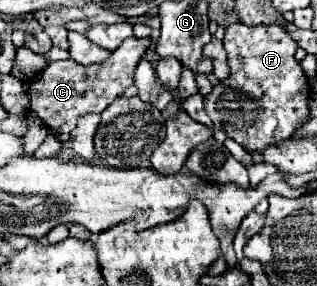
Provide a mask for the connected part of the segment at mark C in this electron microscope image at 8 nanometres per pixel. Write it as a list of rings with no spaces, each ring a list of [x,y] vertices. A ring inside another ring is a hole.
[[[126,39],[108,61],[98,65],[80,65],[74,59],[52,61],[44,67],[36,77],[30,79],[30,115],[38,117],[50,131],[54,133],[70,133],[76,127],[76,119],[84,113],[100,113],[104,111],[116,97],[120,97],[134,79],[134,71],[146,49],[150,47],[150,39]]]

